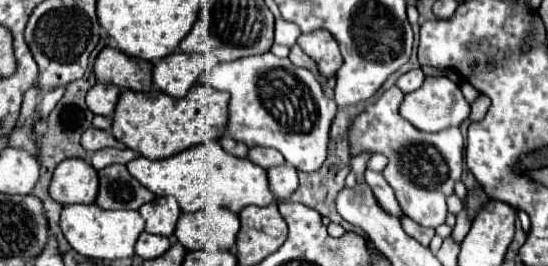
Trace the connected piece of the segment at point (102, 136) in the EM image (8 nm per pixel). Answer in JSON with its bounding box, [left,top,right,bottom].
[82,127,124,153]

